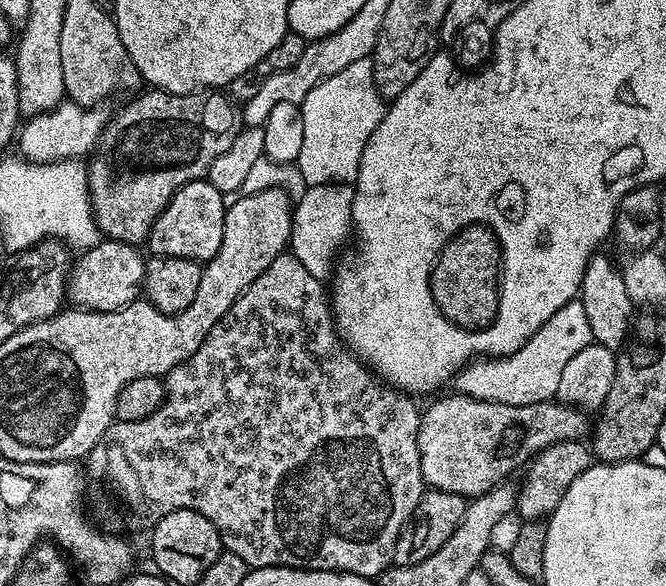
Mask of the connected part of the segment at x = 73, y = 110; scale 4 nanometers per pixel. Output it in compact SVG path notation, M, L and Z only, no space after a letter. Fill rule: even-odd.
M62 102L49 112L27 117L18 132L19 155L26 160L51 162L54 160L80 160L95 152L100 135L110 119L107 107L83 108L81 104Z

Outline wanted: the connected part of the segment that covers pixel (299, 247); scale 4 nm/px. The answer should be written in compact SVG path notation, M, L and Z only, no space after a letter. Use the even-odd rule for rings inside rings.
M313 184L305 187L295 201L292 210L292 255L314 274L321 282L333 275L336 260L336 248L347 242L353 231L352 207L354 206L354 187L352 184Z

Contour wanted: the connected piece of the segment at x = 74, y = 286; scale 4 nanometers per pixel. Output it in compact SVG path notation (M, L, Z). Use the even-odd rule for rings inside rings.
M101 239L93 248L85 248L75 257L66 285L67 295L73 305L93 312L109 312L132 304L141 295L144 287L144 265L146 256L134 244L123 244L117 240Z

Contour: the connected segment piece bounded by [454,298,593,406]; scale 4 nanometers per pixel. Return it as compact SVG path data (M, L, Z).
M570 298L562 310L554 310L546 322L522 346L509 356L476 358L464 365L454 377L455 391L462 396L486 402L502 402L506 406L530 406L555 397L562 370L574 354L593 343L586 306L578 298Z

